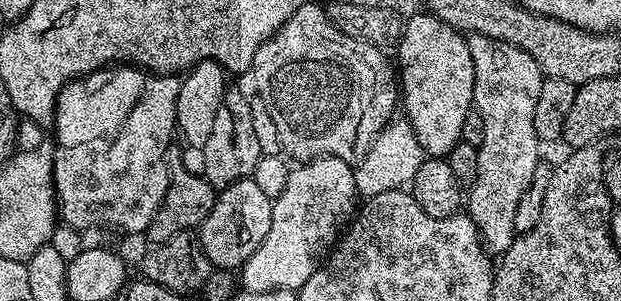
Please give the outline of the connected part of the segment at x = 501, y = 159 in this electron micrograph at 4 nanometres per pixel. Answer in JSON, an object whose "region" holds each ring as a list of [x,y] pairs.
{"region":[[[479,33],[469,34],[466,42],[468,51],[472,51],[474,68],[473,108],[478,109],[484,119],[484,143],[478,146],[478,177],[468,189],[468,216],[476,223],[478,234],[487,250],[491,254],[501,255],[514,241],[516,207],[520,207],[520,199],[524,199],[524,191],[528,191],[532,175],[540,163],[540,142],[536,135],[536,101],[540,99],[540,87],[544,78],[536,59],[532,59],[528,51],[520,51],[520,47],[512,43]]]}

